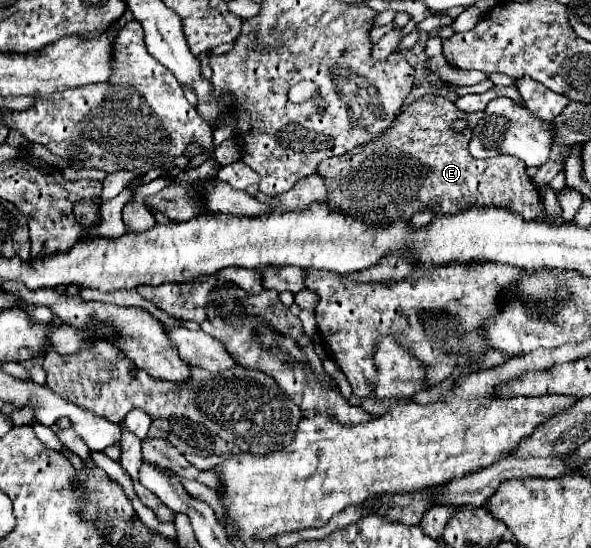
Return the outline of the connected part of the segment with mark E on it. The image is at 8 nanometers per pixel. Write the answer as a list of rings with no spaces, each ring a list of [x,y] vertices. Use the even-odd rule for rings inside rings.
[[[423,95],[413,101],[407,109],[403,109],[391,129],[383,133],[383,137],[375,137],[367,145],[359,145],[347,151],[343,157],[327,159],[319,165],[319,175],[327,179],[327,203],[331,209],[339,209],[343,213],[359,215],[367,223],[395,221],[395,217],[413,217],[417,211],[431,207],[435,213],[455,213],[473,205],[499,205],[519,213],[523,219],[545,219],[547,211],[541,201],[541,195],[527,175],[527,167],[513,155],[497,155],[489,159],[477,161],[469,153],[469,141],[473,133],[473,125],[477,125],[483,112],[463,113],[455,107],[453,101],[441,95]],[[465,117],[469,121],[469,129],[465,133],[453,133],[449,129],[451,121]]]

